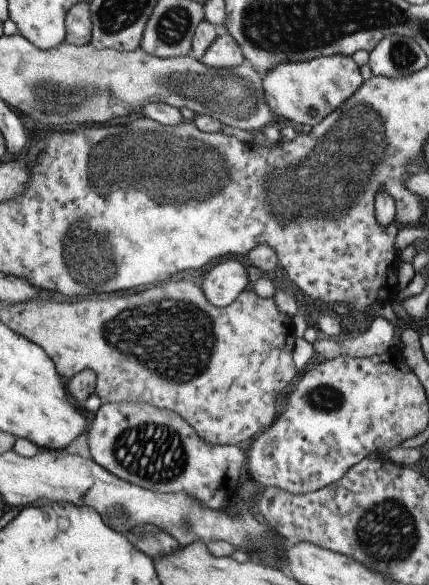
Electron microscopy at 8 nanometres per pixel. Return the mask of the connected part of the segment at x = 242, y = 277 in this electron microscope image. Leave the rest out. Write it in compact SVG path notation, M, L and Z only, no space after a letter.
M239 260L219 261L203 274L203 291L214 306L229 305L245 288L249 288L248 271Z

